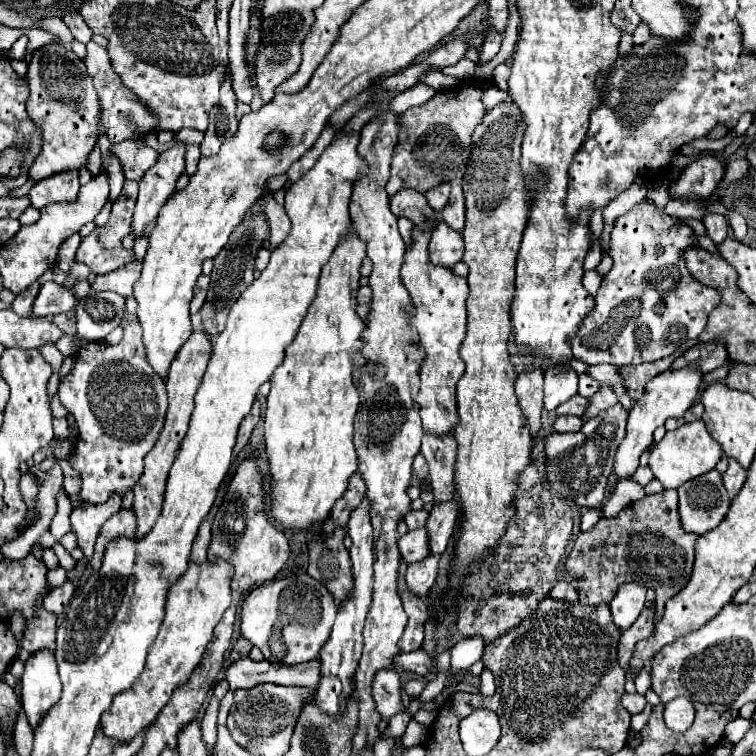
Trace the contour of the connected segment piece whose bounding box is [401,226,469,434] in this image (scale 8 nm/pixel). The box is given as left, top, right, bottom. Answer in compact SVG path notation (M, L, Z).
M419 226L411 230L411 246L405 252L405 264L401 270L401 282L411 296L411 304L415 314L411 316L411 326L419 334L419 346L423 348L425 356L419 368L421 376L421 392L419 392L419 414L423 420L425 432L435 434L449 434L457 424L457 402L455 402L455 384L465 372L465 364L459 358L459 346L465 338L465 300L469 296L467 278L455 276L451 268L435 266L429 260L427 244L431 240L431 232Z

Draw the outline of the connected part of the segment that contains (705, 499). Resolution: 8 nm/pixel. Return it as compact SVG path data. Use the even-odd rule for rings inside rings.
M717 470L679 486L679 520L689 534L705 534L721 524L729 510L729 494Z

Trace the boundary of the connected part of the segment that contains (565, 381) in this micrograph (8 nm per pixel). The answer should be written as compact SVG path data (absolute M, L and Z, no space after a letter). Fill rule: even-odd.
M549 368L545 374L545 408L555 410L561 402L577 394L577 372Z

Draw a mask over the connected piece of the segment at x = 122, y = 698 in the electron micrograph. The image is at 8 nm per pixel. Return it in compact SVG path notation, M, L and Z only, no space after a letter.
M205 560L203 564L189 564L189 570L171 588L165 608L165 620L155 642L149 648L145 668L131 688L113 698L111 708L101 716L101 730L105 736L119 742L129 742L139 730L157 718L159 710L169 702L173 690L187 680L195 664L203 656L203 648L213 636L215 624L231 604L231 576L233 568L225 560Z

